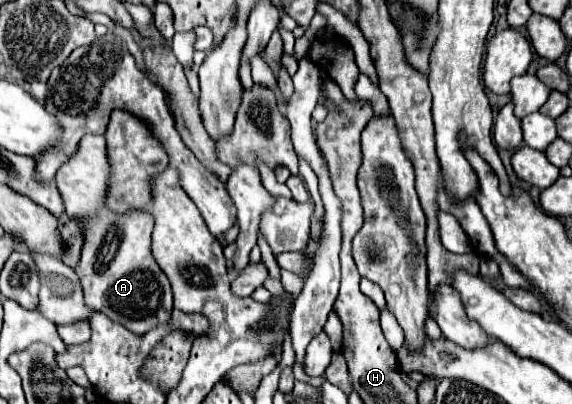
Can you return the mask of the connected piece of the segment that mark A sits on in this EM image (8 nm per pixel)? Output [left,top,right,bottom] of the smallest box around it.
[54,134,172,334]

